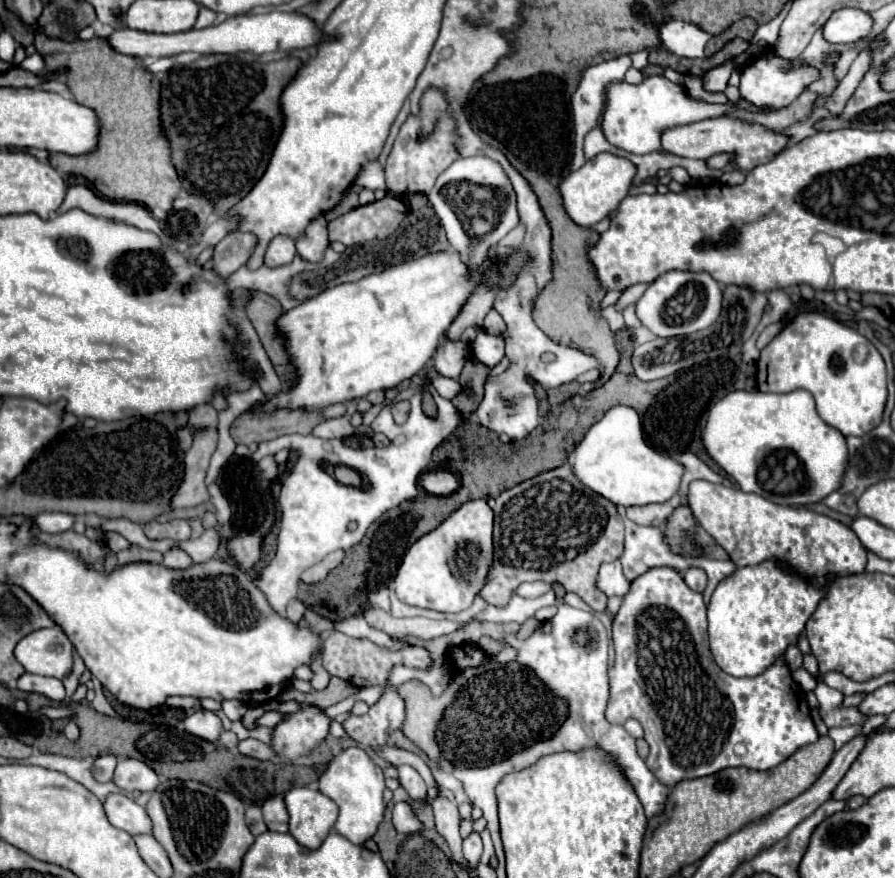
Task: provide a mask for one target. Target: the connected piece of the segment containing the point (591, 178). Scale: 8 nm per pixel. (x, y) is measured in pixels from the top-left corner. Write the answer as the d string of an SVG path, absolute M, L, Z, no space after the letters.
M599 153L597 157L587 161L581 169L569 173L557 185L557 191L561 193L563 207L567 215L573 219L573 223L577 223L579 227L591 227L617 209L619 201L627 195L633 177L635 177L635 165L631 161L611 153Z

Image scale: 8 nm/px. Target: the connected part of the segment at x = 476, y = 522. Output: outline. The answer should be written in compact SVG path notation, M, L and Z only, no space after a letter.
M485 499L467 501L457 511L453 511L453 515L449 515L437 529L429 531L427 535L417 539L413 547L409 547L397 575L391 581L391 587L399 601L407 605L443 613L459 613L471 607L481 587L485 587L485 575L489 575L491 565L493 565L493 509Z

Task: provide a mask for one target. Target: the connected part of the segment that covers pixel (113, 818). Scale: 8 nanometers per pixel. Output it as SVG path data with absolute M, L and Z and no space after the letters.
M109 795L109 799L103 801L105 815L111 825L137 835L137 833L151 833L151 819L147 817L147 811L135 803L127 795Z

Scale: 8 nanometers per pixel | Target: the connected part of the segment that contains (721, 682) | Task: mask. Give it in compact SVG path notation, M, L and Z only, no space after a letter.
M655 567L649 569L647 573L643 573L641 577L637 577L631 583L629 593L623 597L623 605L617 611L615 619L613 619L613 649L615 649L615 665L609 671L609 679L611 679L611 697L609 697L609 705L607 705L607 719L611 723L619 723L623 725L629 717L635 717L645 731L645 741L649 743L649 757L647 767L653 771L653 775L667 787L679 783L681 779L695 779L695 777L705 777L705 775L713 775L725 767L747 767L747 769L757 769L757 771L767 771L777 767L779 763L783 763L787 757L791 757L799 747L809 745L813 741L819 739L819 733L815 729L815 723L811 719L809 713L809 705L805 701L805 691L801 691L801 687L793 681L791 671L785 663L785 659L781 657L775 665L771 665L765 673L757 675L757 677L731 677L725 671L721 671L717 667L717 663L713 661L713 655L709 651L709 643L707 643L707 609L703 603L703 597L695 591L691 591L683 577L669 567Z

